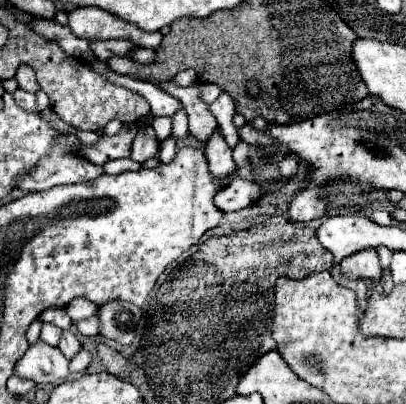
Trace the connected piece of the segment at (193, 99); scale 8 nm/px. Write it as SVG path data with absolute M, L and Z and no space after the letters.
M163 81L163 83L157 83L163 91L167 91L169 95L177 97L183 105L185 105L185 111L189 115L189 131L203 143L211 133L213 129L217 129L217 121L215 117L211 115L209 107L199 99L199 93L197 93L197 87L199 83L191 85L191 87L177 87L175 83L171 81Z

